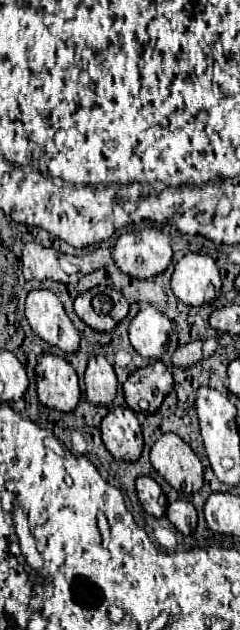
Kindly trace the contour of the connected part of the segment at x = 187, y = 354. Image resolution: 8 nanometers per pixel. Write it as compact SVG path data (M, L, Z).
M202 340L188 342L186 346L176 348L176 352L172 354L174 366L182 366L182 368L188 368L188 366L196 364L198 360L202 360Z

